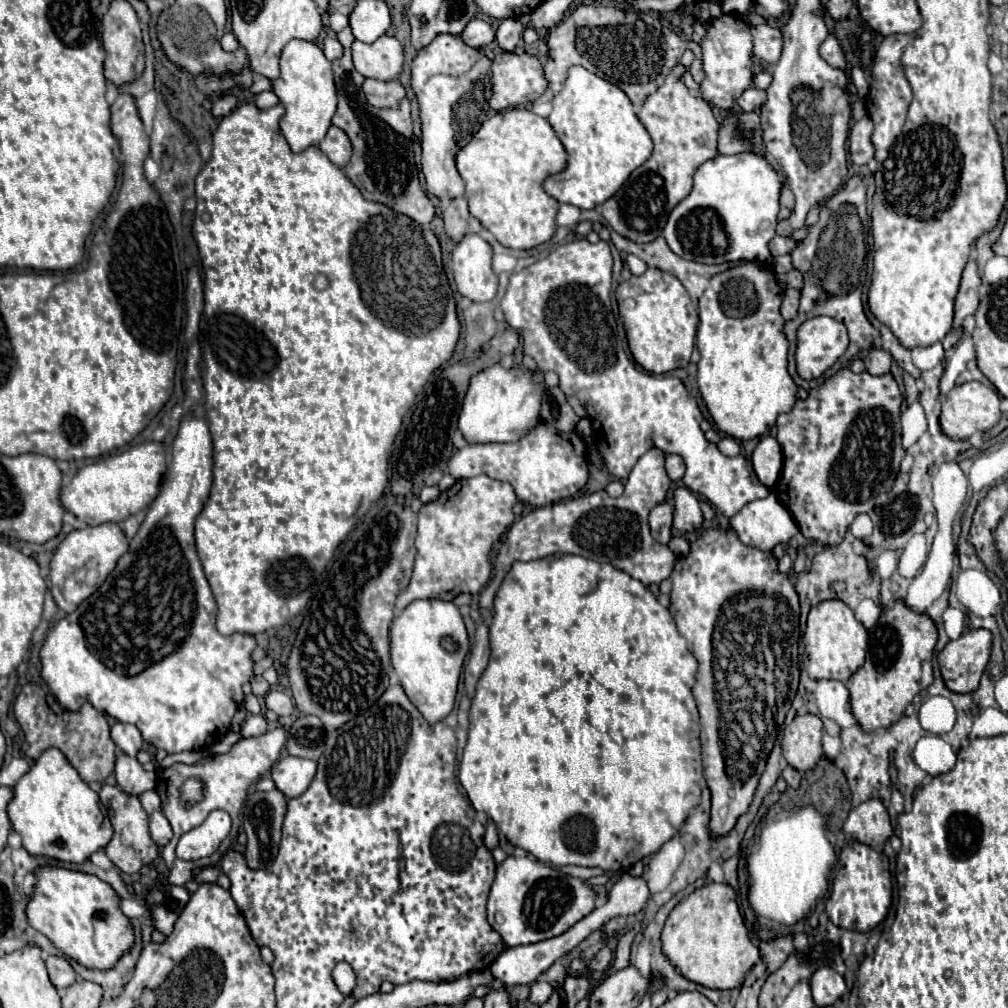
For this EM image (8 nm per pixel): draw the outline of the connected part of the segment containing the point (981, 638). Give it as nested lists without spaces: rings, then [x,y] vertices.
[[[969,630],[961,638],[951,640],[937,656],[945,686],[953,692],[975,692],[991,654],[991,632]]]

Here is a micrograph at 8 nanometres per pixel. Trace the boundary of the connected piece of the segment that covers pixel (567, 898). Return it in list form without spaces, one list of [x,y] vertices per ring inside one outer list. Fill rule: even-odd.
[[[509,856],[497,866],[495,882],[489,894],[489,924],[501,934],[507,946],[533,944],[555,938],[585,918],[595,908],[595,892],[583,880],[559,874],[533,856]]]

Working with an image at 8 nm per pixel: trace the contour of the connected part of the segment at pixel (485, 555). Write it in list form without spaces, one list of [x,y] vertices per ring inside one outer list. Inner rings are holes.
[[[485,474],[457,480],[447,490],[447,494],[453,500],[433,500],[425,504],[417,514],[417,558],[407,588],[397,596],[399,610],[419,598],[453,600],[463,592],[479,594],[489,582],[493,570],[493,548],[513,524],[513,506],[517,502],[517,496],[511,484],[491,480]]]

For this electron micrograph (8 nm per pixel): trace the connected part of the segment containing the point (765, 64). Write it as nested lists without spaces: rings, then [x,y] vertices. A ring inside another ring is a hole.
[[[769,24],[753,26],[753,54],[761,62],[763,70],[771,70],[771,66],[777,62],[777,56],[781,56],[781,30],[773,28]]]

